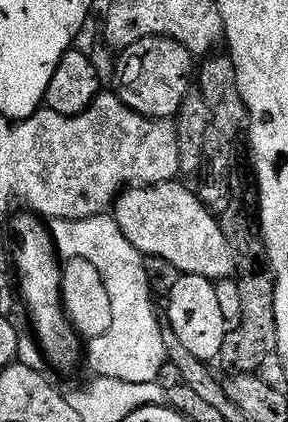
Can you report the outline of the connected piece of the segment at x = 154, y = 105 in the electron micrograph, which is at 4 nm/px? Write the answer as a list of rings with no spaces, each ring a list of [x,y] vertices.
[[[150,35],[136,41],[119,55],[122,56],[114,67],[113,87],[118,99],[124,101],[128,109],[149,119],[173,120],[184,97],[192,90],[192,76],[196,71],[195,56],[175,39],[166,39],[162,35]]]

